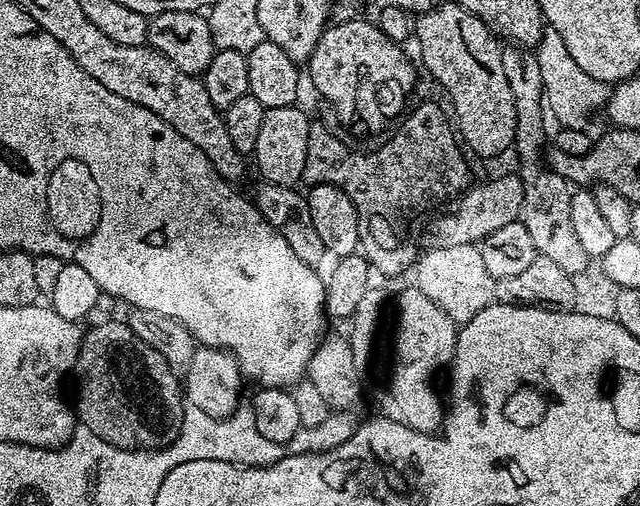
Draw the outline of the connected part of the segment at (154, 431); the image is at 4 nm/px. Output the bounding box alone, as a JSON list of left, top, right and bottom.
[72,321,184,450]

